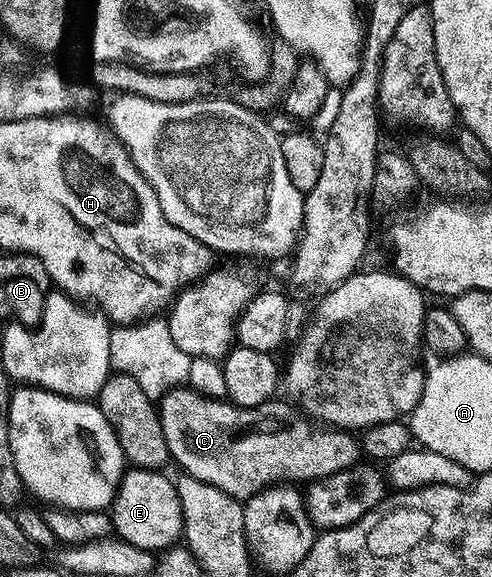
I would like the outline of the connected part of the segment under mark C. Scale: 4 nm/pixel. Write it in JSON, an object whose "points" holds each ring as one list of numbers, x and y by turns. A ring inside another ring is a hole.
{"points":[[179,386,164,393,156,407,160,426,164,426,164,442,168,442,171,461,175,465,178,463,185,475,245,502,258,492,283,482,317,482,359,463,360,444,353,431,316,426,309,415,303,414,293,403,290,404,275,398,255,408,241,408,238,404,230,403,229,399,213,400,211,396,200,394,194,388]]}

